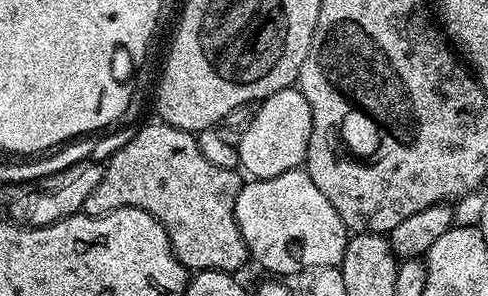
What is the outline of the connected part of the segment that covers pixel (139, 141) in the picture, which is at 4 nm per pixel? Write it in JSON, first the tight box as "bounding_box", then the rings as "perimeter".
{"bounding_box":[82,120,248,272],"perimeter":[[[161,120],[153,121],[140,127],[110,159],[105,159],[104,176],[100,176],[100,184],[92,188],[88,200],[84,200],[82,210],[88,214],[107,214],[125,206],[135,206],[160,220],[160,224],[168,232],[172,252],[178,257],[180,264],[186,266],[187,271],[238,272],[248,262],[246,242],[242,239],[234,215],[236,196],[244,185],[243,175],[238,170],[216,168],[216,164],[211,164],[204,157],[204,152],[200,152],[200,144],[191,131],[169,126]]]}

